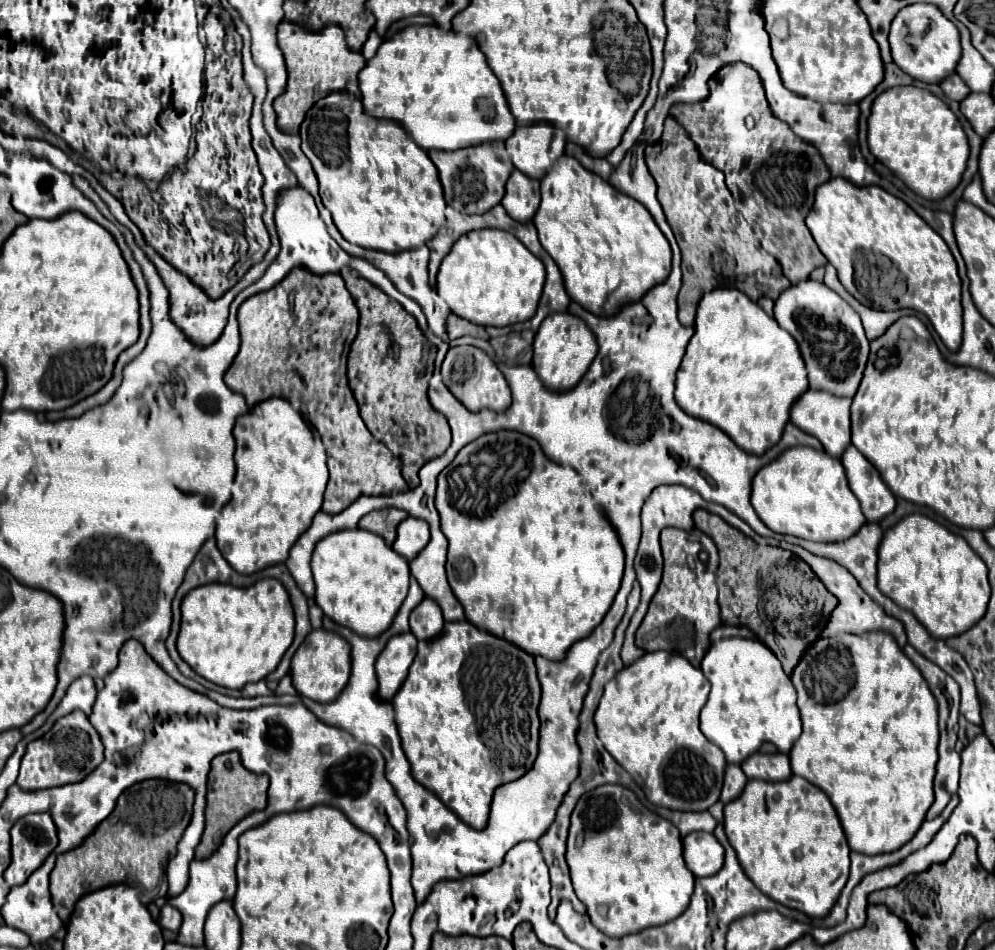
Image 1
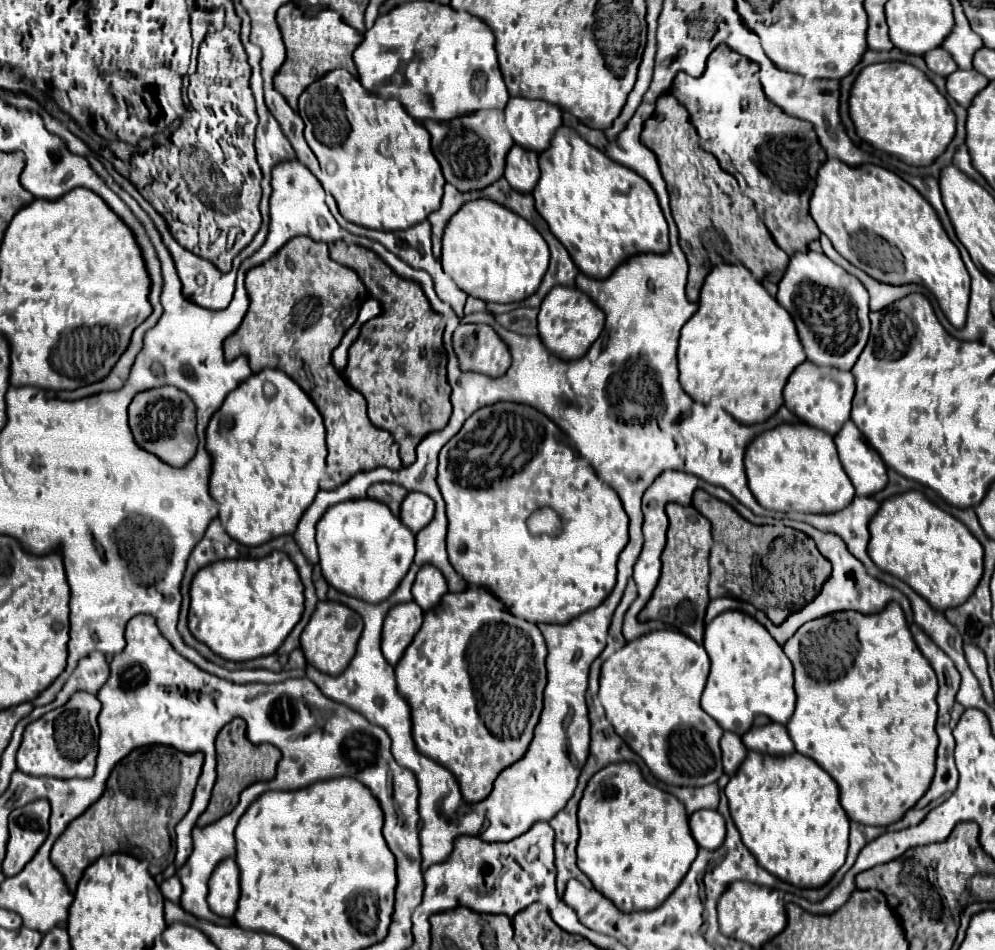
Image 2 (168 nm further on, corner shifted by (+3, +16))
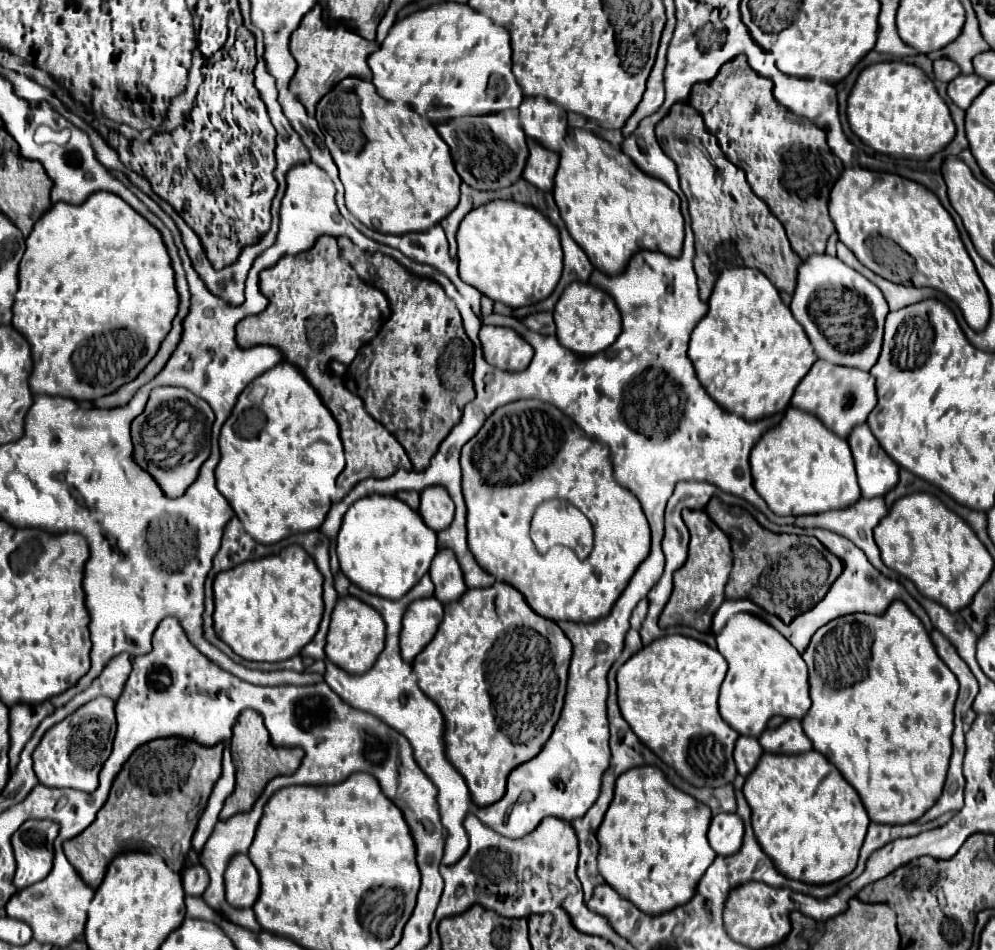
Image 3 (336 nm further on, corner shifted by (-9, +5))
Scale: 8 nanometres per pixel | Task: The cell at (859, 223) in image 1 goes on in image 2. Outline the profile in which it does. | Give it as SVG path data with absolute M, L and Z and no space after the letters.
M827 160L817 174L811 216L833 248L883 284L921 284L937 300L955 328L963 328L969 302L969 274L957 246L945 234L931 204L895 172L875 164L851 168Z

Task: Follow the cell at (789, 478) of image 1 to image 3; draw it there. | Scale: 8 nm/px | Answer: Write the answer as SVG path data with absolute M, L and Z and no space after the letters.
M789 407L781 423L763 433L751 449L751 475L757 493L777 515L797 517L833 511L849 507L849 503L861 497L847 441L829 431L811 413L793 407Z

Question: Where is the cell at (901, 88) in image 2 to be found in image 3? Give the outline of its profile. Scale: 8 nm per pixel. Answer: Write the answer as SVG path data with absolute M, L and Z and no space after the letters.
M881 61L865 67L847 99L851 131L877 153L899 159L927 161L955 135L949 107L939 97L933 81L917 65L903 61Z

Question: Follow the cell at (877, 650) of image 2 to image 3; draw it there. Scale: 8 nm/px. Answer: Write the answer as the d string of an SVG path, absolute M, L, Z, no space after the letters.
M893 601L883 615L869 615L869 613L851 613L841 615L829 623L825 623L813 637L809 647L803 653L803 659L809 667L809 683L811 683L811 709L803 717L803 731L809 735L813 749L825 755L839 771L841 775L859 791L859 797L875 823L911 823L919 819L933 803L939 799L945 775L949 769L949 757L951 757L951 735L953 735L953 705L959 691L959 681L951 673L951 669L941 663L941 657L935 651L935 645L929 639L929 633L925 631L923 623L905 607L903 601Z

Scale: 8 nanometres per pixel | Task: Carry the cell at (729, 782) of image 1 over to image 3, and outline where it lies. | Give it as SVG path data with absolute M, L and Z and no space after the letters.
M741 735L737 739L737 743L735 743L735 763L737 763L739 775L747 777L755 769L757 761L761 759L761 755L763 755L763 751L761 751L759 741L755 737Z

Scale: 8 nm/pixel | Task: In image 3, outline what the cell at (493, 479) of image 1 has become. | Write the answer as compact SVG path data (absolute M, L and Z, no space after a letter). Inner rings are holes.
M519 399L495 409L479 433L463 445L463 497L467 503L467 543L477 563L499 581L519 589L527 603L543 617L553 621L597 621L607 617L615 601L625 591L637 567L651 551L651 531L639 499L613 477L609 449L589 435L555 405L537 399ZM545 499L567 499L585 513L595 529L595 547L585 561L579 561L571 549L553 549L541 555L531 537L531 517Z

